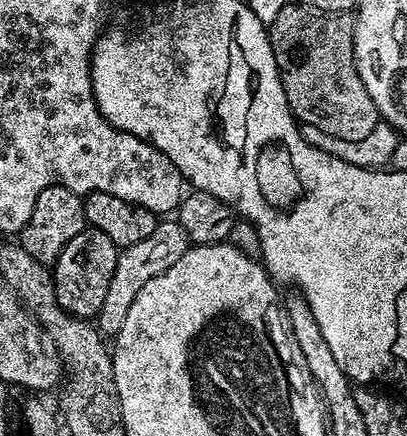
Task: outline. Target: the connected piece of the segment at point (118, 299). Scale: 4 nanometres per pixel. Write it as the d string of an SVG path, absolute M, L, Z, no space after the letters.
M161 220L158 221L155 232L147 236L147 240L139 240L139 244L126 246L118 253L111 284L107 284L107 296L104 297L103 306L99 308L95 319L95 325L102 335L117 335L119 328L123 328L123 323L127 321L127 312L135 301L135 296L139 296L143 284L167 272L167 268L171 268L171 264L175 264L175 260L179 260L179 256L183 256L183 252L187 252L190 245L187 232L177 220Z

